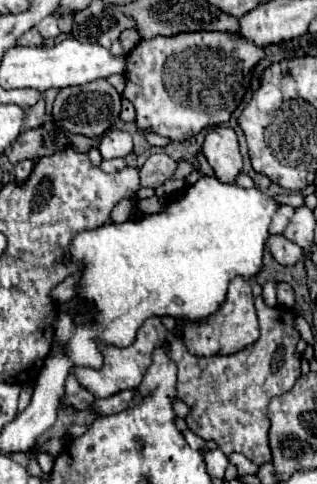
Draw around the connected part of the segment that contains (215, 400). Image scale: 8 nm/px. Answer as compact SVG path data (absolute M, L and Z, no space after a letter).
M261 296L255 298L255 306L261 336L251 346L227 356L193 356L181 338L183 320L177 320L177 334L169 342L169 354L179 368L179 398L189 406L189 416L185 418L189 430L203 440L215 440L225 454L239 452L261 466L271 462L267 442L269 396L289 392L297 374L301 376L301 356L297 354L301 334L295 328L295 312L291 308L267 306Z

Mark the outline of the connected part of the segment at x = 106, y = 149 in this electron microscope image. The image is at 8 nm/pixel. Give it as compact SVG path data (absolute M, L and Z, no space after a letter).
M107 130L107 132L101 136L99 152L101 152L103 160L125 158L131 150L133 150L131 136L129 136L127 132L123 132L123 130Z

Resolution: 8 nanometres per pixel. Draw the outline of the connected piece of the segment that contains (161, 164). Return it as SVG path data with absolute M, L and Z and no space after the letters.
M151 154L147 158L147 162L141 166L139 174L141 174L141 186L143 188L157 188L161 186L167 178L171 178L175 174L177 162L167 156L167 154Z

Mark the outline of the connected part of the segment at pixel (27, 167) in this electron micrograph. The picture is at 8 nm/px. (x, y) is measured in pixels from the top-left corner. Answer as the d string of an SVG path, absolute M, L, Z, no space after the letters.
M23 160L23 162L19 162L15 166L15 180L17 180L17 184L25 184L27 176L33 170L33 166L35 166L35 160Z

